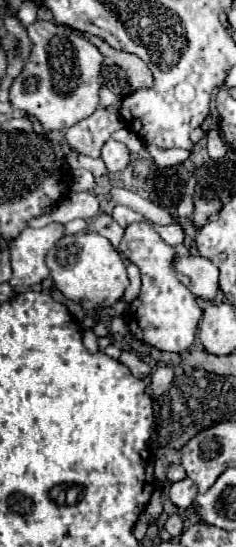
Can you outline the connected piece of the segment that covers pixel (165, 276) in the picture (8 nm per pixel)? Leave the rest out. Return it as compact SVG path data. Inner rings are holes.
M139 221L131 223L125 229L125 235L117 247L117 251L141 271L141 293L139 297L129 305L129 311L125 313L125 319L129 323L129 329L135 339L149 343L157 347L159 351L173 351L183 353L193 345L197 323L203 315L197 299L185 287L175 273L175 257L179 255L179 249L165 243L159 233L155 231L151 221Z

